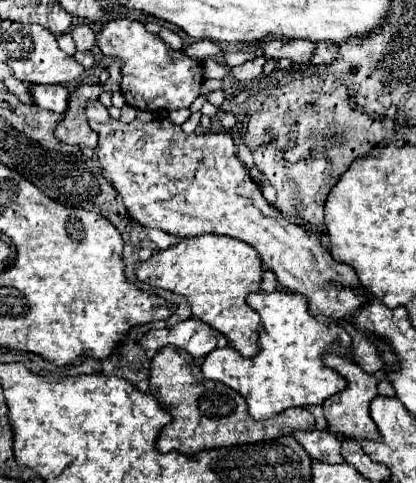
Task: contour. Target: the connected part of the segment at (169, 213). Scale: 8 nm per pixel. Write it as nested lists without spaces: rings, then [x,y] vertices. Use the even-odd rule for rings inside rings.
[[[99,101],[87,105],[87,119],[91,129],[99,135],[99,163],[109,173],[113,187],[123,197],[123,203],[131,219],[135,219],[143,227],[155,227],[177,237],[197,237],[205,233],[215,233],[251,245],[261,255],[263,267],[273,271],[283,287],[287,287],[293,293],[301,293],[309,299],[309,311],[313,317],[325,315],[343,321],[349,319],[357,309],[361,309],[361,305],[365,305],[367,295],[361,293],[355,269],[337,263],[321,245],[317,233],[309,231],[303,225],[291,223],[275,213],[275,209],[261,195],[259,185],[255,185],[249,177],[243,161],[237,157],[229,133],[203,133],[199,137],[195,133],[185,135],[181,127],[171,123],[169,119],[153,119],[149,123],[135,119],[133,123],[125,125],[117,119],[111,119],[107,107],[103,107]]]

